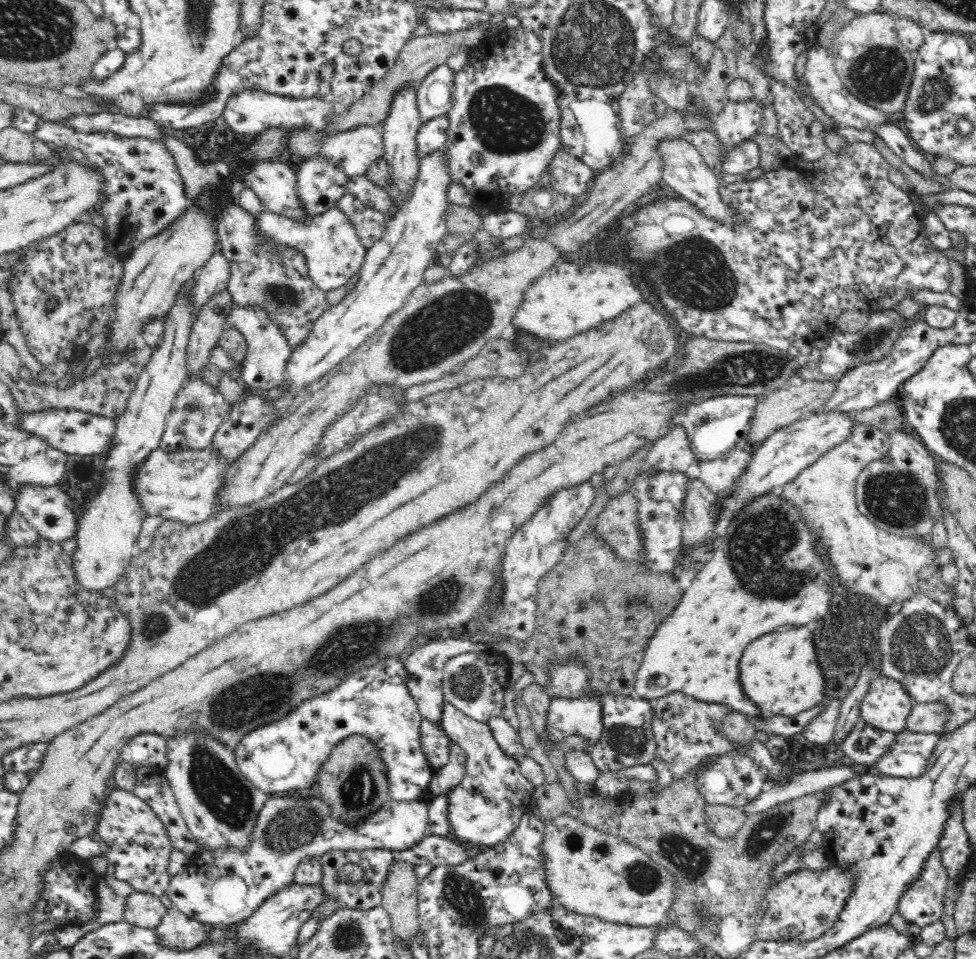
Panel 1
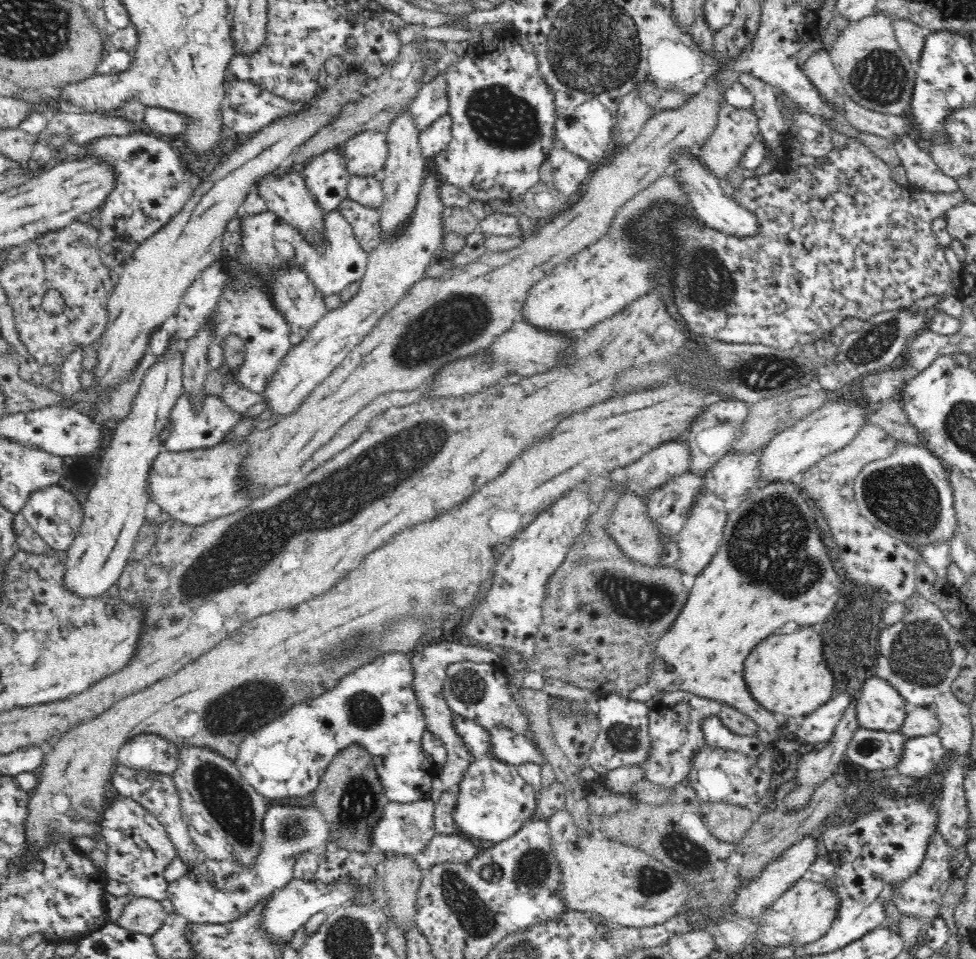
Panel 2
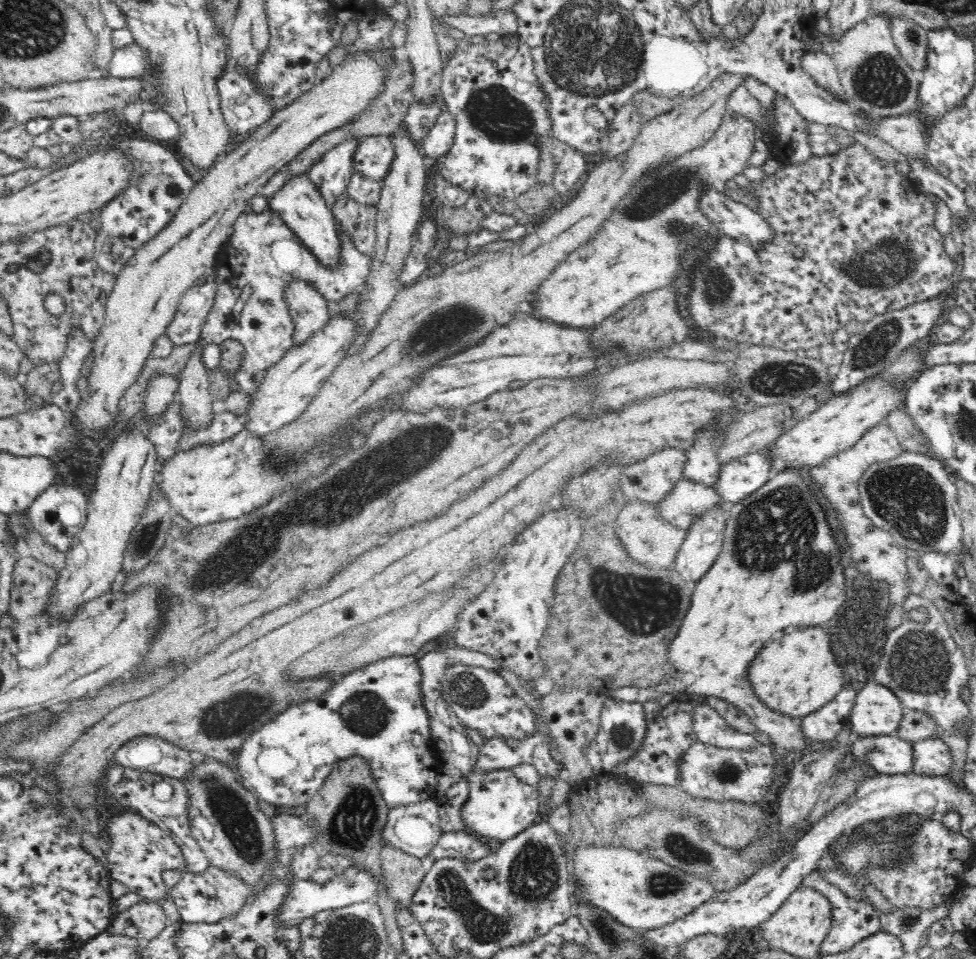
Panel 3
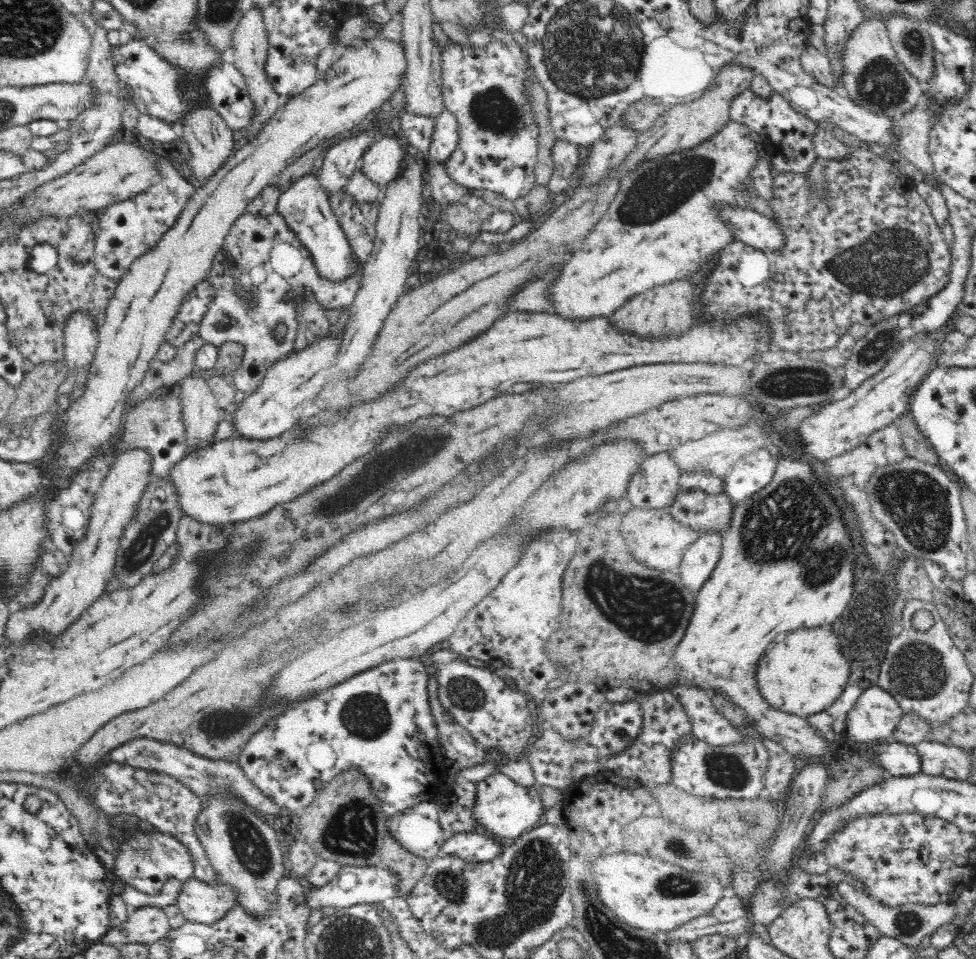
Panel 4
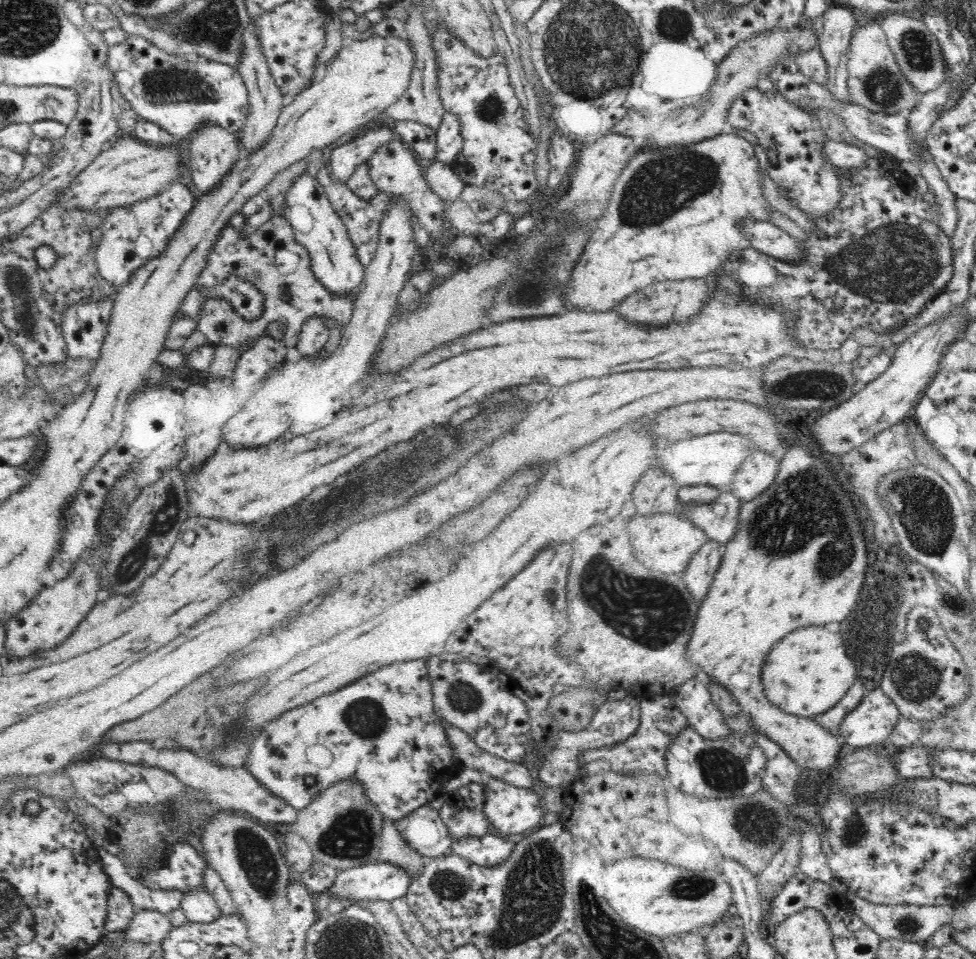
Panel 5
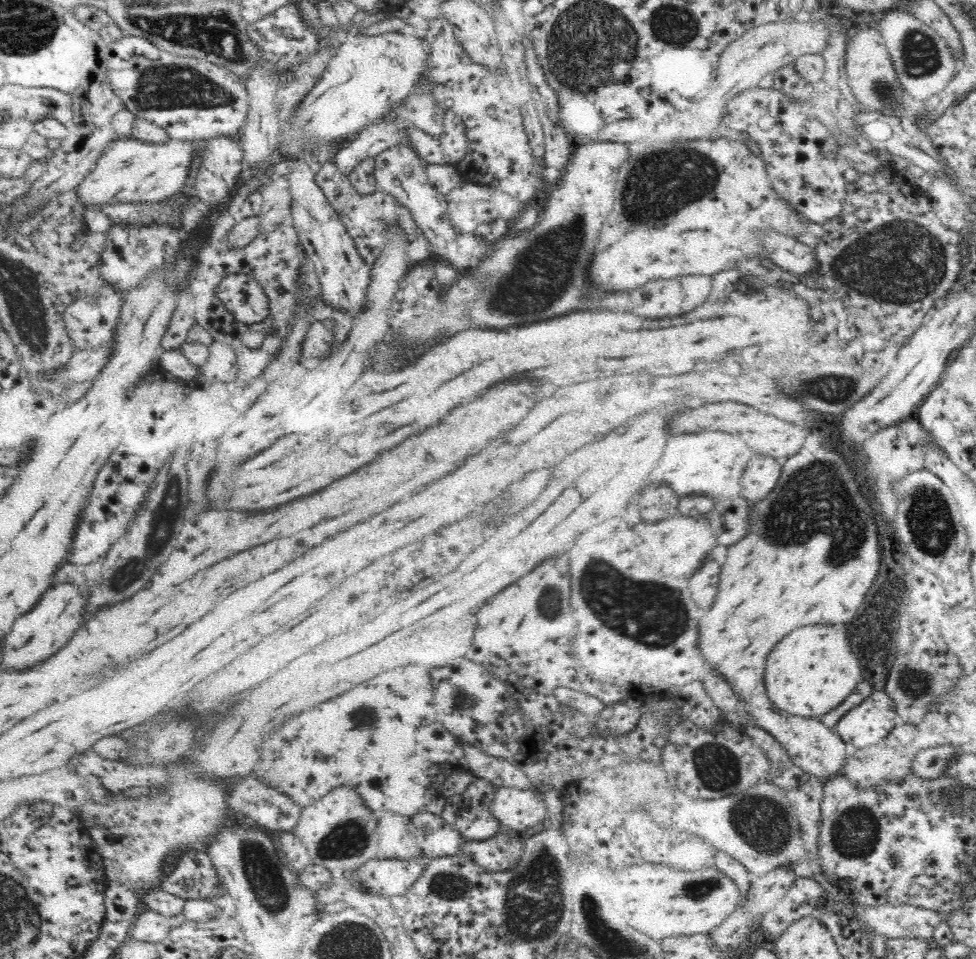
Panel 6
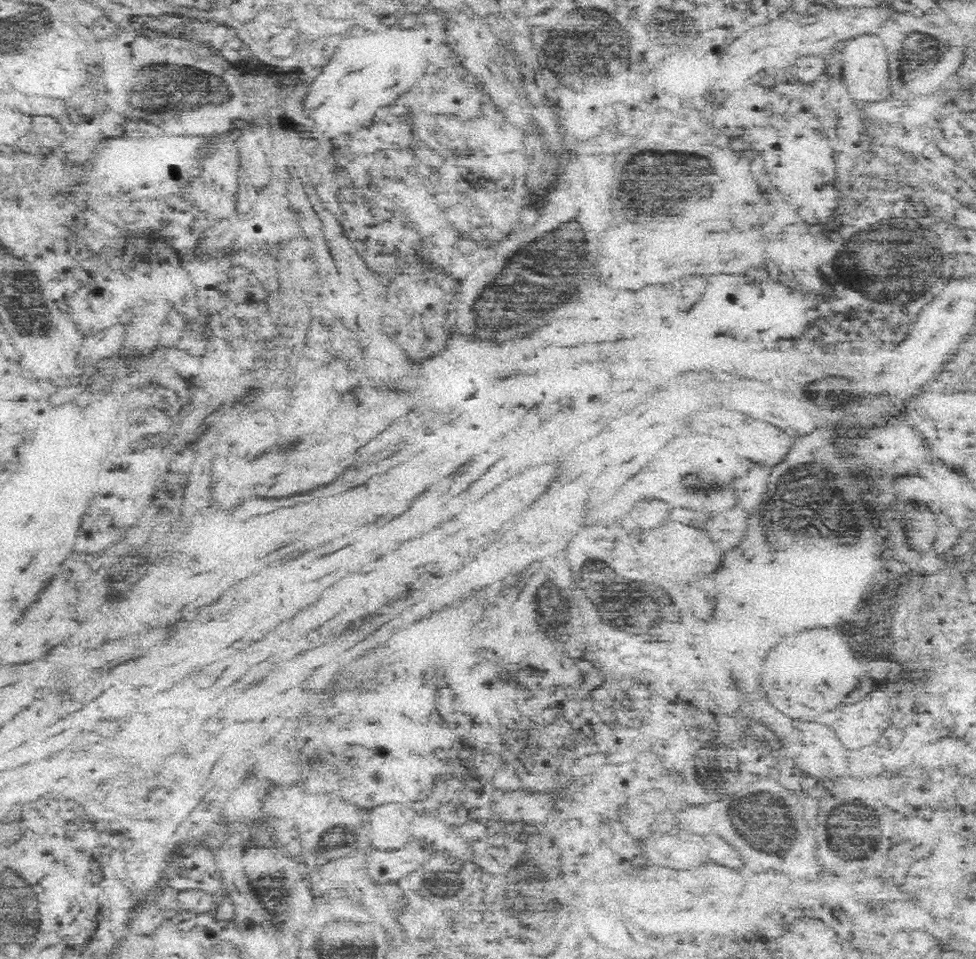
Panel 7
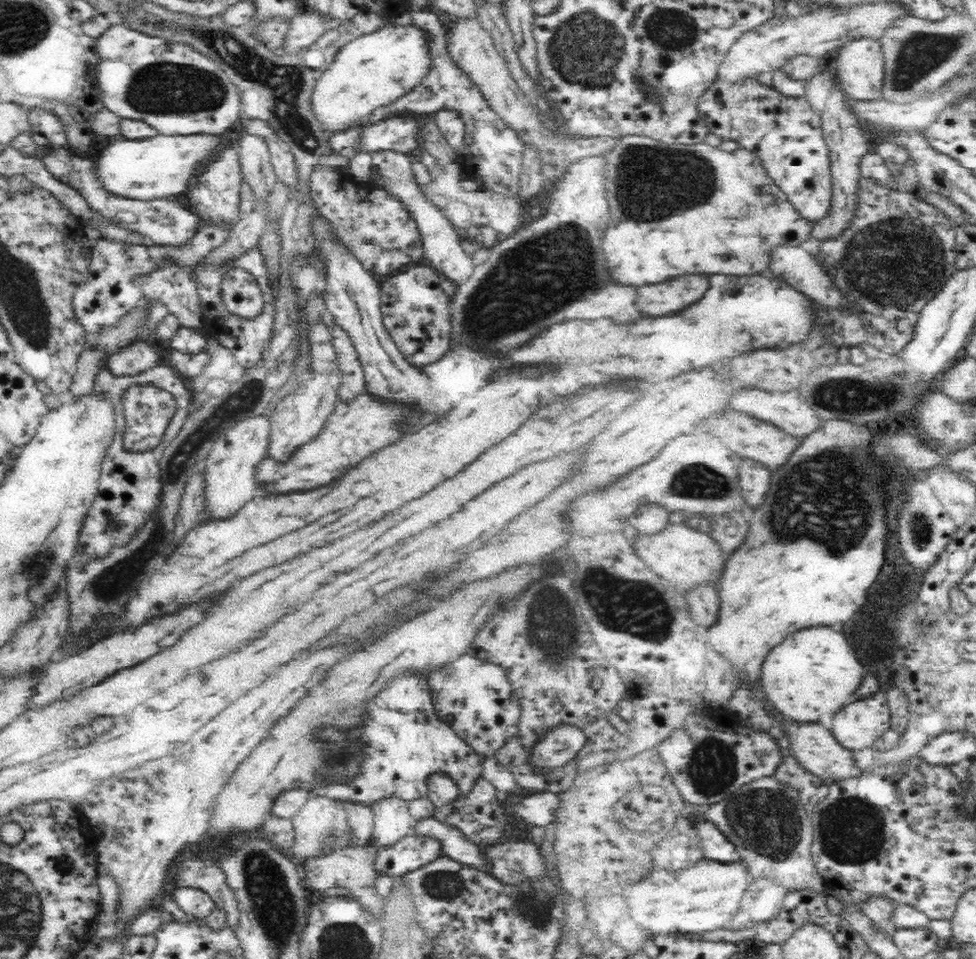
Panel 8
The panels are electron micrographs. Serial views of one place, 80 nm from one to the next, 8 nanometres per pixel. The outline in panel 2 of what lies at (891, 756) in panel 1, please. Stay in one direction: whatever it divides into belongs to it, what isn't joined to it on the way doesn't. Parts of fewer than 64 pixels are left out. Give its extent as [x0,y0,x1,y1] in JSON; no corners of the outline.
[897,734,947,779]

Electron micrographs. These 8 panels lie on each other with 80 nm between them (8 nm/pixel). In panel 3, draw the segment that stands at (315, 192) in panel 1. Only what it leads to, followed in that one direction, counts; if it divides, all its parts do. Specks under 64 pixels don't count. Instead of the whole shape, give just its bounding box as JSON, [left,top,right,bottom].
[306,137,360,208]

